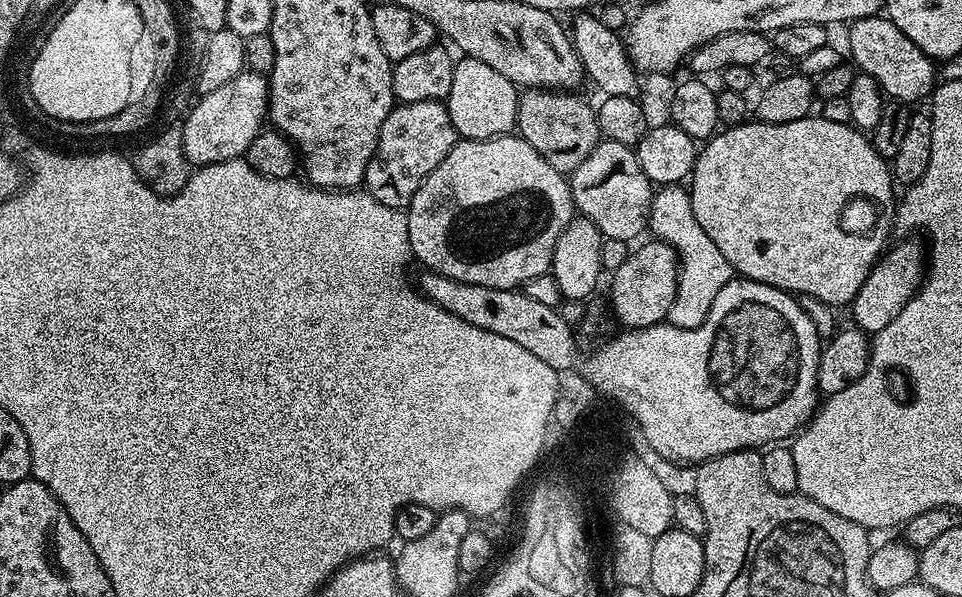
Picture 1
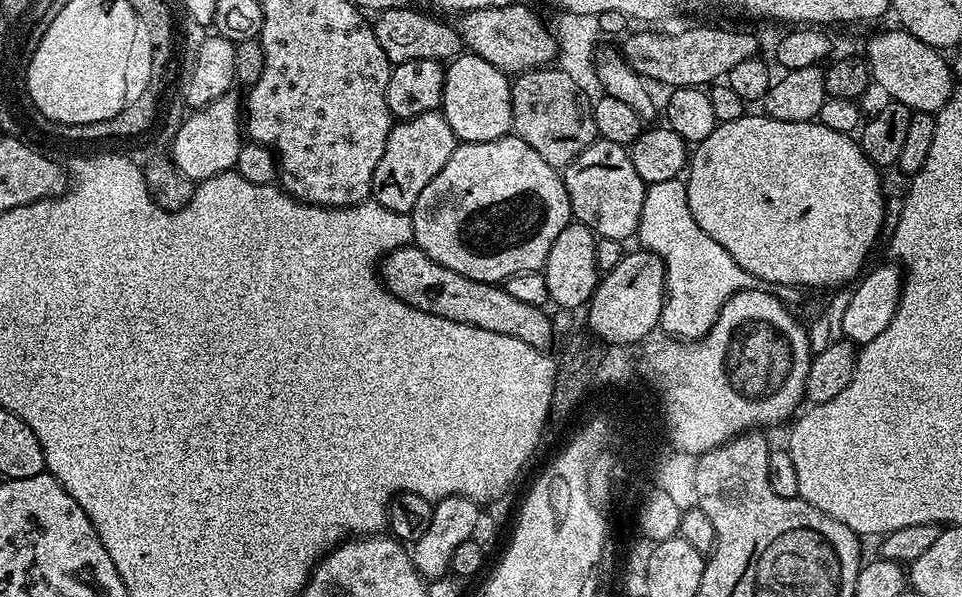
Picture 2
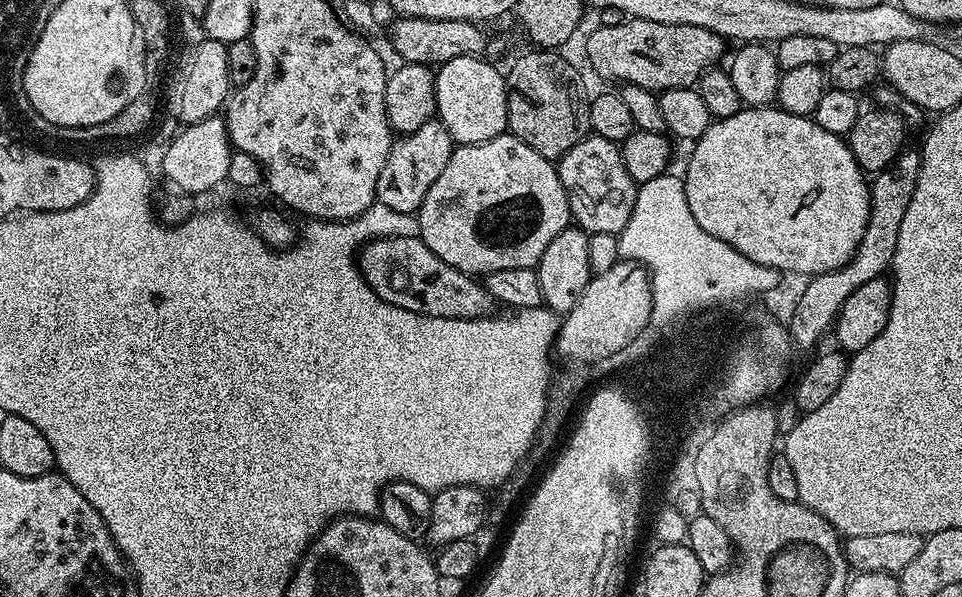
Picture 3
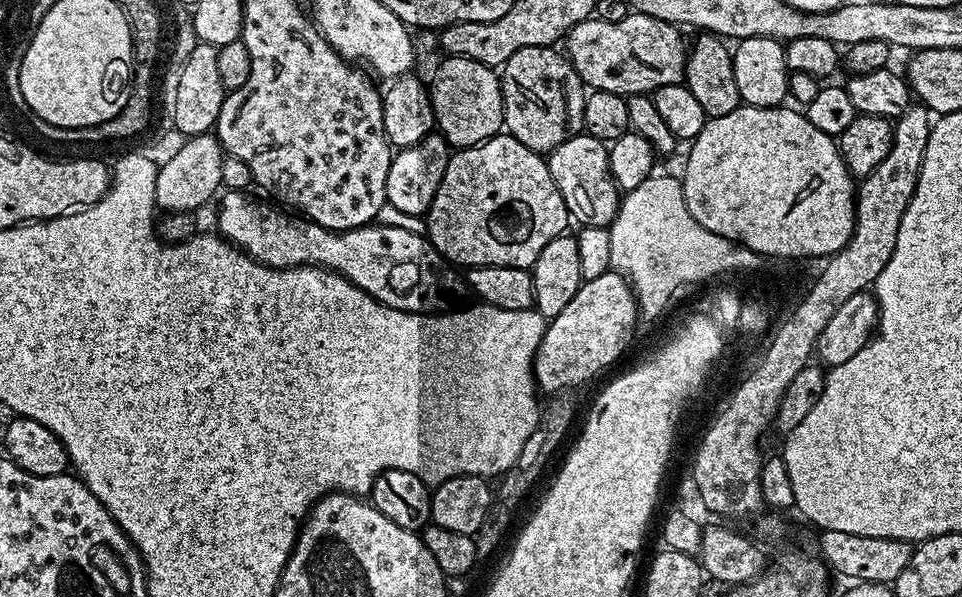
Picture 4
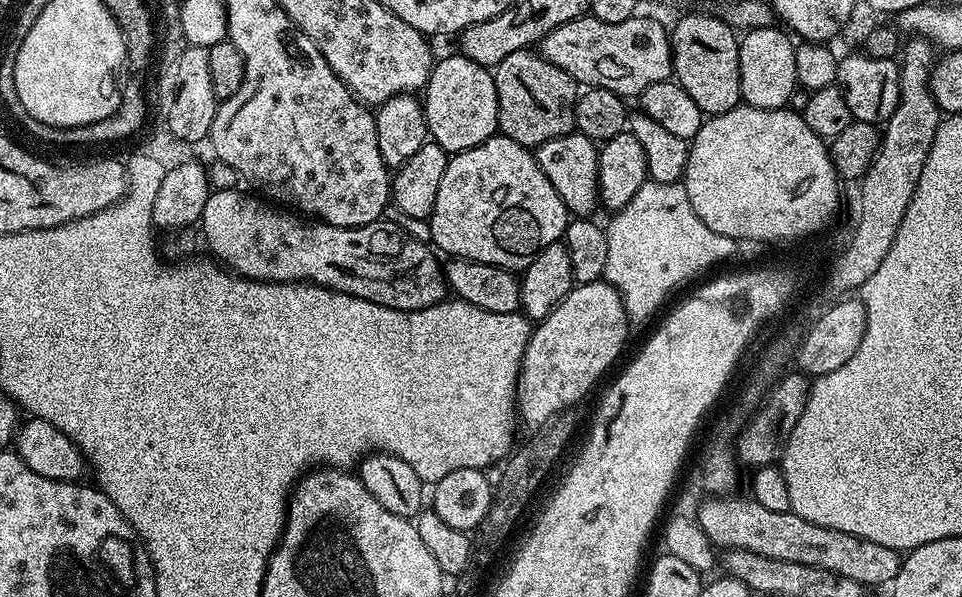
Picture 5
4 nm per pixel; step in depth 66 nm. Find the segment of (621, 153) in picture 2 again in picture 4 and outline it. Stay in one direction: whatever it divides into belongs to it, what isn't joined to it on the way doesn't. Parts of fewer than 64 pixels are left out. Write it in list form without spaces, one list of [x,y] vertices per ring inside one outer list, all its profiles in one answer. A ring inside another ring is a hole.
[[[587,134],[572,136],[562,146],[547,153],[546,159],[550,178],[554,178],[554,186],[558,186],[558,194],[562,194],[562,202],[566,202],[566,210],[577,225],[598,226],[607,228],[618,214],[622,193],[614,182],[608,157],[609,145],[605,141]]]

